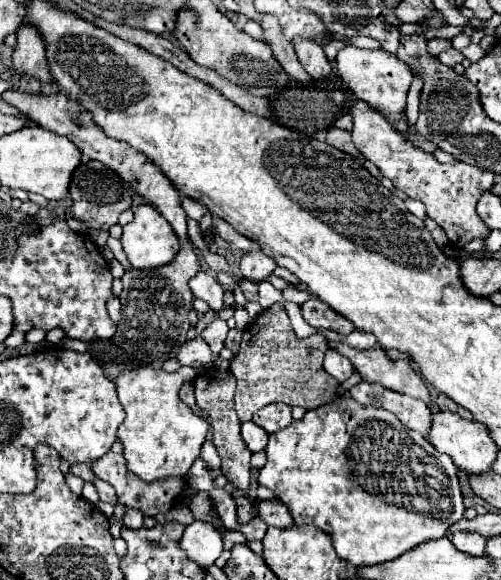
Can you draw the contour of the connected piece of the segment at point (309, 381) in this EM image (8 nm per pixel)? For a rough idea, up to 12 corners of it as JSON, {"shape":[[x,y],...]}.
{"shape":[[281,303],[243,331],[235,411],[339,399],[325,335],[295,335]]}

